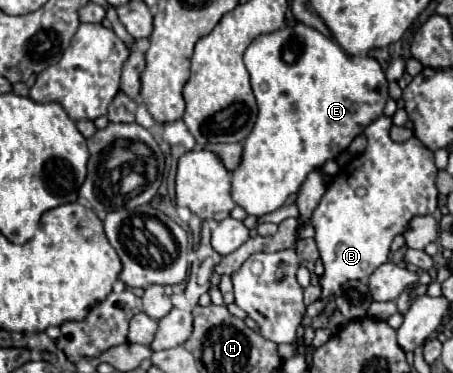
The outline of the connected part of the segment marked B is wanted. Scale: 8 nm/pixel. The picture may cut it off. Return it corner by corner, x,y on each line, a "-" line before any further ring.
380,117
372,125
366,127
368,147
364,153
356,155
326,187
326,193
322,195
320,205
314,209
312,215
312,227
316,231
316,245
320,251
320,259
324,263
324,275
320,277
322,285
322,297
314,301
308,307
308,315
320,315
326,305
326,297
332,295
336,289
340,289
342,283
352,279
366,279
374,269
378,269
382,263
388,261
390,243
396,235
402,235
406,231
406,225
414,217
432,215
436,211
436,165
434,165
434,153
426,149
416,137
410,137
404,143
394,143
388,135
392,125
392,119

